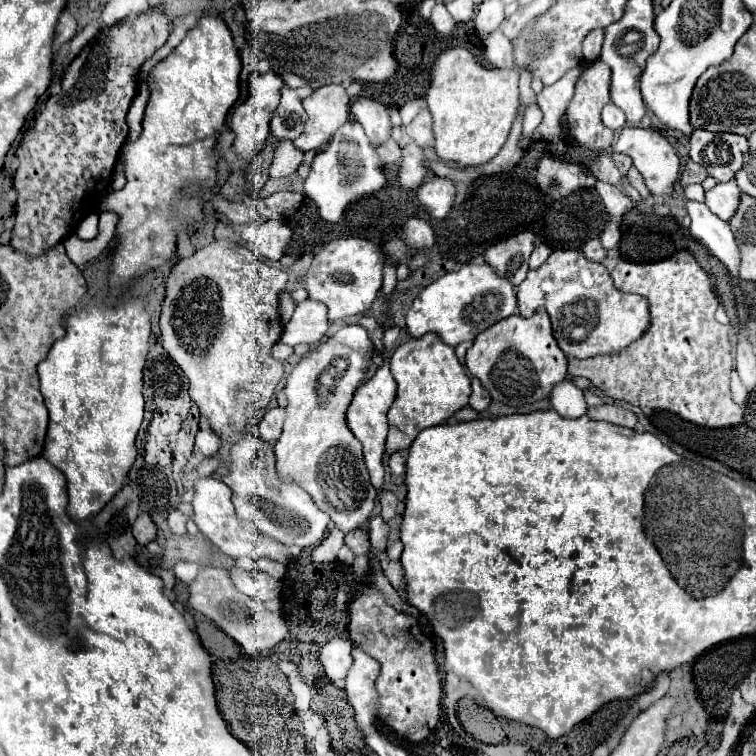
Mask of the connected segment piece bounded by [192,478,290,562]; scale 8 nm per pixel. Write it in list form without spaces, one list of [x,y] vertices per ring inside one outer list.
[[[200,478],[196,482],[192,506],[194,506],[194,522],[200,528],[200,532],[206,534],[212,540],[212,544],[216,544],[230,558],[248,556],[252,560],[258,560],[262,556],[268,556],[268,558],[278,560],[278,562],[288,562],[290,560],[288,548],[282,546],[280,542],[274,542],[274,540],[266,538],[266,536],[262,536],[252,524],[240,520],[236,516],[236,512],[234,512],[234,506],[232,506],[230,498],[232,498],[232,490],[222,480]]]

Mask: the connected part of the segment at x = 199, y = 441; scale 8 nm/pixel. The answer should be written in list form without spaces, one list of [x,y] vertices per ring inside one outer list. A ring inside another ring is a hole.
[[[212,430],[212,434],[208,432],[198,432],[196,436],[196,452],[204,454],[204,456],[212,456],[216,454],[220,448],[220,436]]]

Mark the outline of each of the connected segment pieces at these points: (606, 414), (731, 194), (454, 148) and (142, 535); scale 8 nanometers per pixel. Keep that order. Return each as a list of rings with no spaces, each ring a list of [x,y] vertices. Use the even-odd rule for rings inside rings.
[[[602,404],[596,408],[588,408],[588,418],[590,420],[606,420],[606,422],[626,426],[626,428],[634,428],[634,424],[636,424],[634,412],[630,412],[618,404]]]
[[[736,180],[718,182],[712,190],[706,192],[706,206],[722,220],[730,220],[740,202],[740,190]]]
[[[450,48],[438,56],[432,68],[426,102],[434,118],[436,154],[464,168],[486,164],[500,152],[518,116],[518,72],[484,67],[467,48]]]
[[[142,512],[136,518],[136,522],[132,524],[132,534],[134,534],[136,542],[142,546],[146,546],[148,542],[152,542],[156,538],[156,524],[152,522],[152,518],[146,512]]]

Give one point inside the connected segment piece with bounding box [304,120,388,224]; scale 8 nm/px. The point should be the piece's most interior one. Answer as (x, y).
(347, 168)

